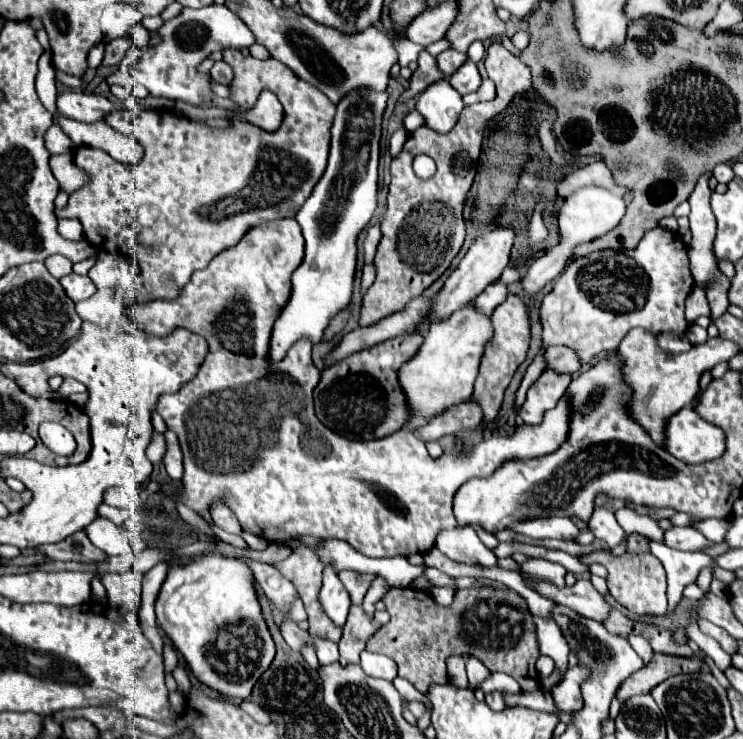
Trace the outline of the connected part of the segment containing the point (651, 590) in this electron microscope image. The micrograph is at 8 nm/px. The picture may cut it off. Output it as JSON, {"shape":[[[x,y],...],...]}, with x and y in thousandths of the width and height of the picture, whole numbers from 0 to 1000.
{"shape":[[[795,747],[785,752],[785,760],[798,763],[809,760],[817,769],[817,793],[822,806],[838,817],[844,825],[855,831],[879,831],[890,834],[898,828],[898,782],[890,760],[879,750],[817,750],[817,747]]]}

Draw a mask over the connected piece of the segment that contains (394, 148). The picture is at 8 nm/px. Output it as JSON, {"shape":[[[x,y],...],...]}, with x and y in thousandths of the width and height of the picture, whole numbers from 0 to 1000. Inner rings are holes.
{"shape":[[[540,176],[540,179],[532,179],[532,181],[526,184],[524,192],[524,206],[526,206],[526,211],[529,211],[529,214],[532,214],[532,211],[534,211],[537,206],[540,206],[540,200],[542,200],[545,189],[548,189],[548,176]]]}

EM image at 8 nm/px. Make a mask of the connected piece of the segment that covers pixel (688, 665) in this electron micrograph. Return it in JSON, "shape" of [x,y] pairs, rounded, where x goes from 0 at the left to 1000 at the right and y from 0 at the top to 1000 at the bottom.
{"shape":[[[941,882],[935,890],[911,890],[911,888],[895,888],[895,885],[879,885],[876,896],[849,912],[830,934],[833,950],[841,950],[852,939],[873,939],[876,931],[890,926],[892,920],[911,915],[911,912],[927,912],[938,909],[941,899],[946,893],[946,882]]]}

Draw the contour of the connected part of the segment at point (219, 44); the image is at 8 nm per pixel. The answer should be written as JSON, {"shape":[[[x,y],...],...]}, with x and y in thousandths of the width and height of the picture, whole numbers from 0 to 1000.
{"shape":[[[284,5],[268,14],[246,11],[238,24],[225,27],[214,38],[214,46],[219,49],[219,57],[192,70],[179,103],[184,111],[190,111],[201,122],[203,130],[245,135],[262,145],[271,145],[272,139],[287,127],[284,103],[266,97],[265,87],[273,84],[284,70],[292,70],[300,65],[324,68],[343,60],[341,43],[303,5]]]}

